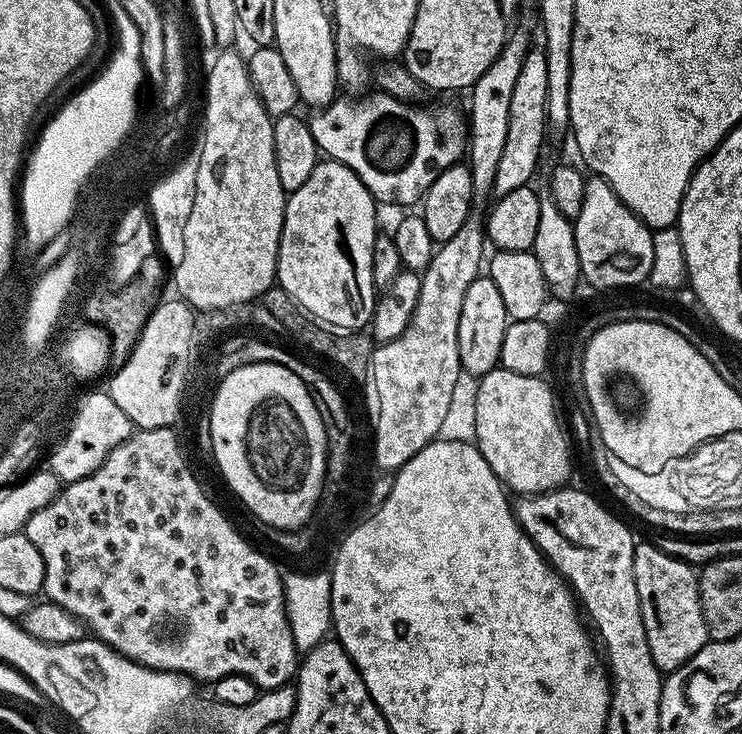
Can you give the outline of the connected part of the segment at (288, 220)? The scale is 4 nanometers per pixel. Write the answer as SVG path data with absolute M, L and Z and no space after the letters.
M327 158L321 159L320 163L314 166L314 171L310 173L310 178L306 178L306 182L302 182L302 186L298 186L298 190L291 192L285 199L284 225L280 235L276 278L279 287L289 292L308 311L309 317L315 318L321 325L331 326L336 330L360 330L372 319L372 311L376 309L376 301L378 299L378 289L371 276L371 251L374 250L374 242L378 233L376 205L377 201L373 200L370 190L366 190L366 186L360 181L358 174L354 174L354 170L350 170L350 166L346 166L341 160L330 160Z

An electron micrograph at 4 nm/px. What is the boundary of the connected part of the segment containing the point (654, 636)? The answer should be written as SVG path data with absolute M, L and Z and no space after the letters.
M637 543L634 550L634 582L638 586L638 602L642 606L646 642L650 642L650 654L654 654L654 662L660 667L661 673L671 674L676 668L684 667L710 640L706 622L703 620L697 579L693 565L687 564L685 560L666 554L661 548L657 548L655 543Z

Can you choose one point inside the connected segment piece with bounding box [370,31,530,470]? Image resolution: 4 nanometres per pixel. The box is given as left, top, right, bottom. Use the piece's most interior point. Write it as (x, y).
(413, 376)

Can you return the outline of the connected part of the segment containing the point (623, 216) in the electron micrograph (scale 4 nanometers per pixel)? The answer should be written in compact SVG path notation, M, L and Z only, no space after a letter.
M595 174L586 179L582 211L574 222L574 242L578 246L580 275L596 288L632 288L644 284L654 263L653 229L626 207L614 194L610 182Z

